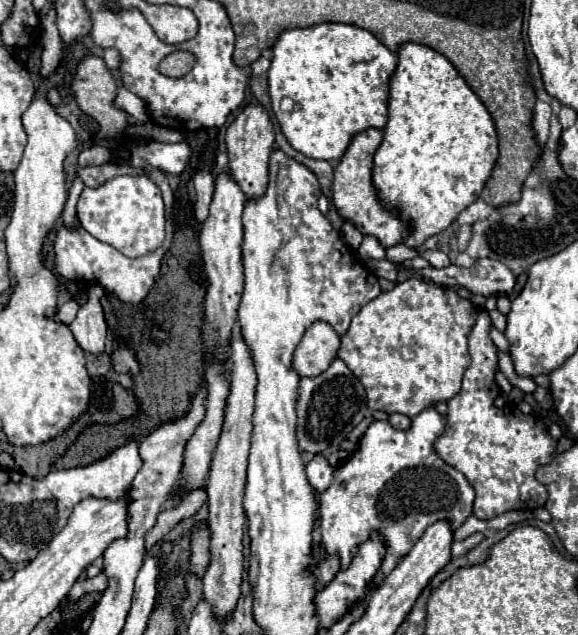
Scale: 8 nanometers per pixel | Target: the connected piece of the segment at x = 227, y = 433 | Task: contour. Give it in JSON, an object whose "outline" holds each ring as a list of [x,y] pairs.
{"outline":[[[237,338],[229,346],[231,352],[231,394],[227,398],[225,424],[221,438],[211,462],[209,480],[207,480],[207,506],[209,506],[209,528],[211,528],[211,564],[203,576],[203,596],[213,606],[217,618],[225,618],[233,612],[237,598],[241,596],[241,574],[243,574],[243,528],[245,528],[245,510],[243,510],[243,492],[247,478],[247,456],[253,432],[253,400],[257,376],[253,370],[251,354],[247,344]]]}

